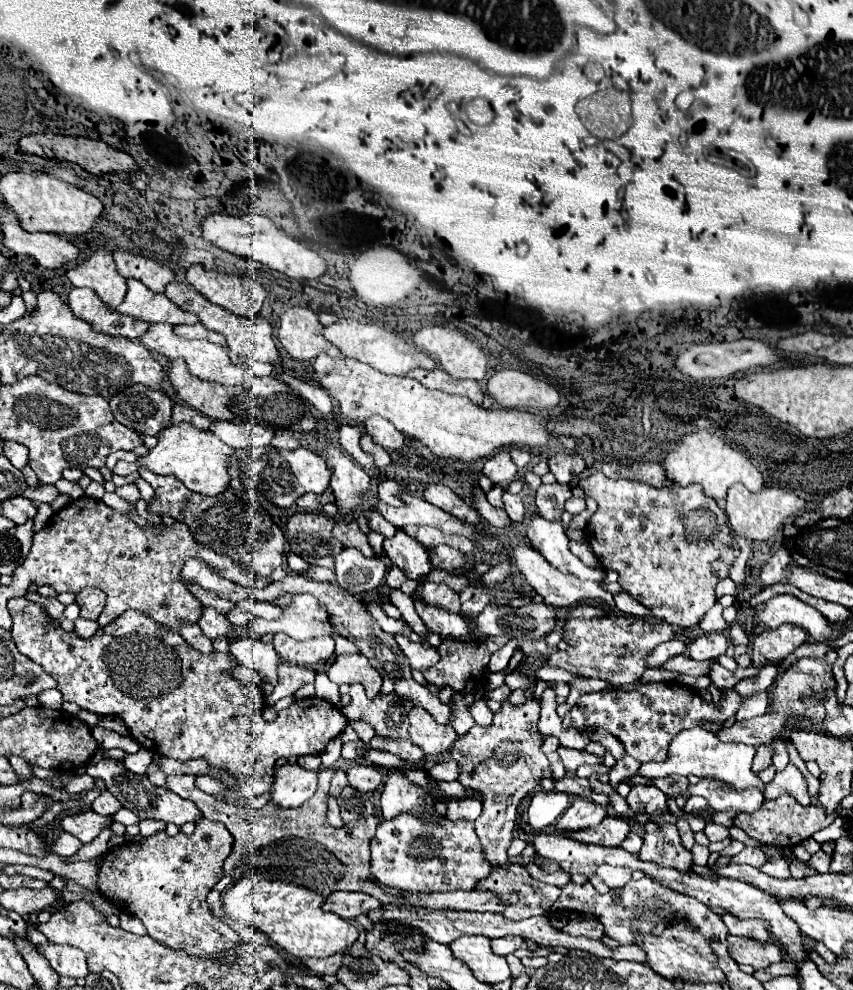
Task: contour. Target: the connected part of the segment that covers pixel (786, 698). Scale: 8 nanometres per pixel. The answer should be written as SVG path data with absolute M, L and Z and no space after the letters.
M800 658L794 664L790 664L790 668L778 676L774 680L774 698L768 704L766 714L750 718L750 720L742 720L736 722L730 728L722 728L718 732L718 738L722 742L742 742L748 746L756 746L756 744L768 744L772 742L774 734L784 736L786 734L786 720L788 718L806 718L812 724L820 724L824 718L824 690L826 688L834 688L836 680L832 678L832 666L824 660L824 658Z

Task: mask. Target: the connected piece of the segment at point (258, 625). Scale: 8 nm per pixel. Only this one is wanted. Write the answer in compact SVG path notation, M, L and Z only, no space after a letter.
M310 594L294 596L292 602L284 608L282 616L276 620L264 620L264 618L252 618L248 622L248 628L256 634L276 634L284 632L296 640L304 638L318 638L318 636L336 636L338 632L328 622L326 610L316 602Z

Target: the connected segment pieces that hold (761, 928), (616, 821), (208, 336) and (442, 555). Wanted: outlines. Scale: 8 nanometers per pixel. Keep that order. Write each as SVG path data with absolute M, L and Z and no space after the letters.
M724 912L720 918L726 924L730 934L748 936L748 938L754 938L754 940L760 940L760 942L766 942L766 940L772 938L766 924L760 922L760 920L740 920L740 918L736 918L736 916L728 914L728 912Z
M606 816L600 824L576 832L566 832L564 836L572 836L584 844L600 844L600 846L620 846L626 834L630 832L630 824L618 816Z
M196 322L196 324L178 324L178 326L172 326L172 330L182 338L204 338L204 340L210 340L210 342L216 342L216 344L226 344L224 336L204 328L204 324L200 324L200 322Z
M438 546L430 552L430 562L434 568L444 568L444 570L454 570L464 564L464 554L450 546Z

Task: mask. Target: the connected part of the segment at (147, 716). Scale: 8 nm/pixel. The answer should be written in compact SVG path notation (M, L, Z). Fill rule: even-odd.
M12 598L8 602L10 616L14 620L12 638L18 650L40 664L46 674L50 674L58 682L58 690L62 692L66 702L74 702L84 710L90 710L100 716L118 716L128 726L130 736L150 752L166 758L174 758L178 762L188 762L198 756L206 758L210 764L208 776L222 782L222 772L230 772L236 778L236 788L226 788L218 794L220 800L252 800L264 794L272 786L272 770L274 762L284 756L304 756L304 754L320 754L326 744L340 736L346 728L348 718L330 702L322 698L304 698L294 700L288 708L284 708L274 722L266 722L262 718L264 710L264 692L256 684L244 684L236 680L230 670L238 666L234 656L212 652L202 654L194 650L178 632L168 632L156 624L156 620L148 620L142 612L124 612L118 616L108 628L98 628L92 638L80 638L76 632L62 632L56 628L54 618L50 618L44 610L38 610L36 604L26 598Z

